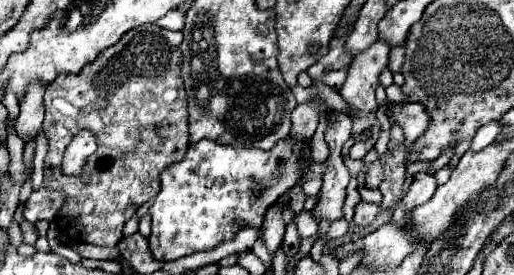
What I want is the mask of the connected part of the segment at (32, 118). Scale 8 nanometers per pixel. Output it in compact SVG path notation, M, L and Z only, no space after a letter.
M30 84L24 100L20 100L20 116L16 120L16 132L24 142L36 140L36 136L42 132L42 120L44 120L44 84Z

